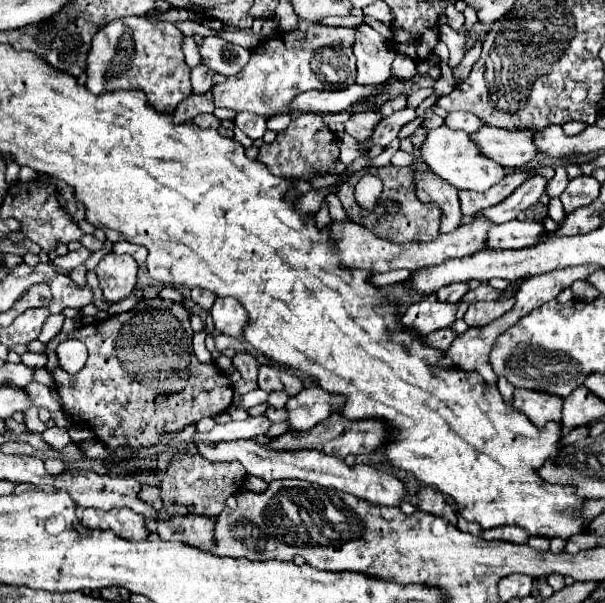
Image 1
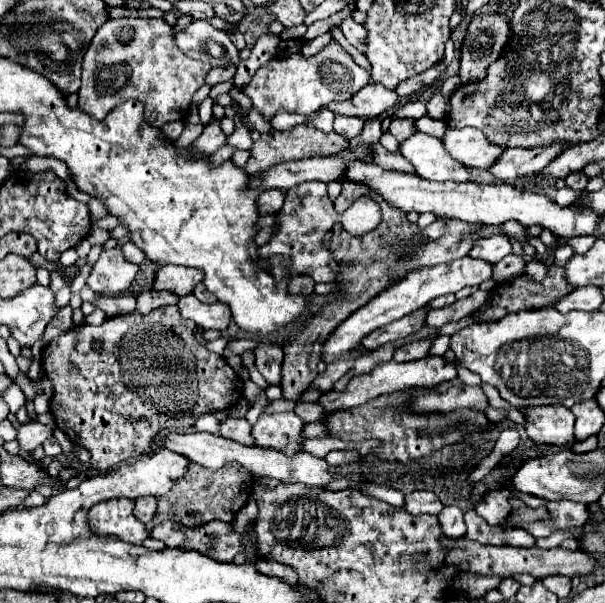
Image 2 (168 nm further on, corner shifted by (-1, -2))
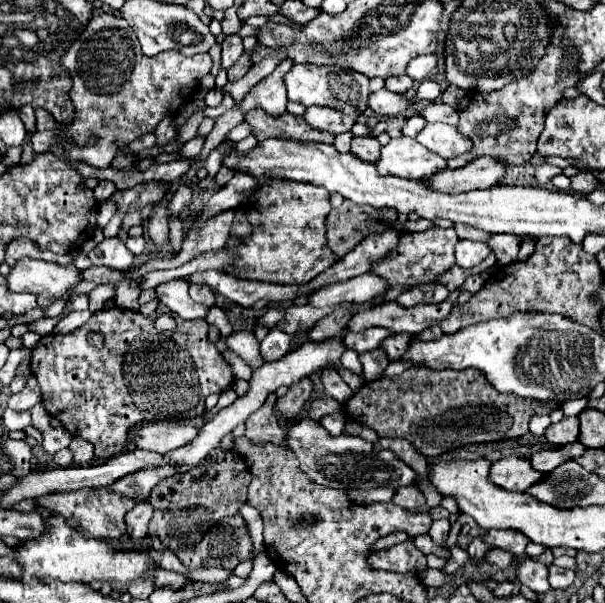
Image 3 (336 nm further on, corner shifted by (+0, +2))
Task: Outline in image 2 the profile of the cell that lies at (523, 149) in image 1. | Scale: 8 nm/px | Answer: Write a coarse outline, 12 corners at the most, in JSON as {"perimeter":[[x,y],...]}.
{"perimeter":[[450,128],[446,150],[468,168],[490,170],[506,150],[476,128]]}

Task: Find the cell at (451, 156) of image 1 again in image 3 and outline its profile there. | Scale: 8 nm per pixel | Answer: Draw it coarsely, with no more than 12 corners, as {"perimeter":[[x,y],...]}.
{"perimeter":[[393,138],[375,162],[381,176],[421,180],[447,160],[413,138]]}

